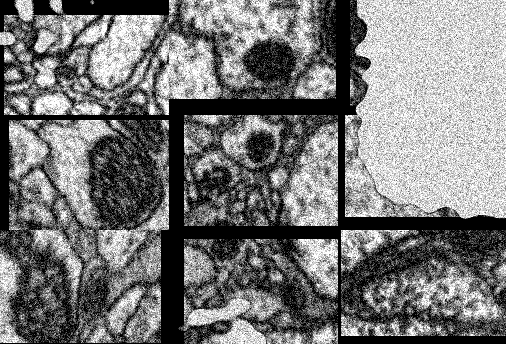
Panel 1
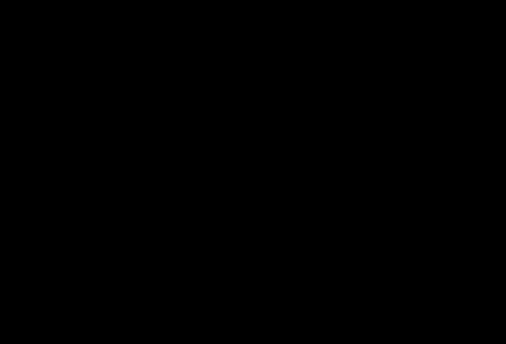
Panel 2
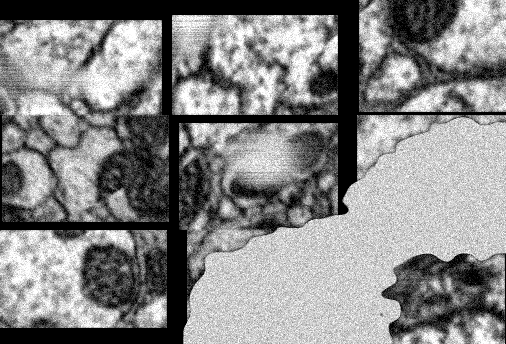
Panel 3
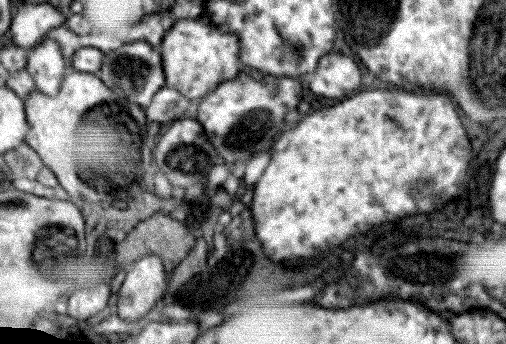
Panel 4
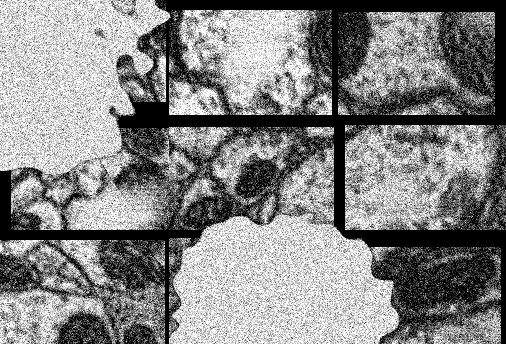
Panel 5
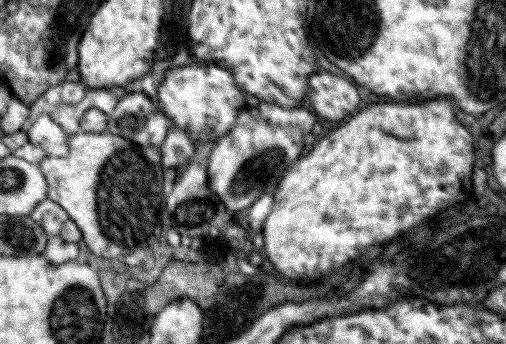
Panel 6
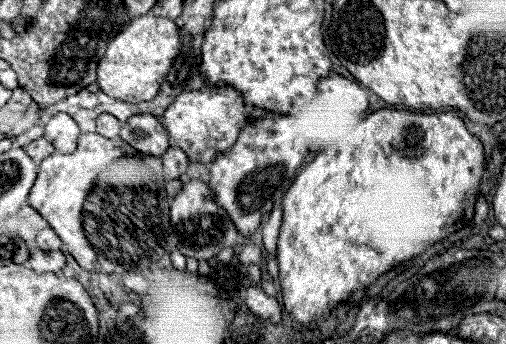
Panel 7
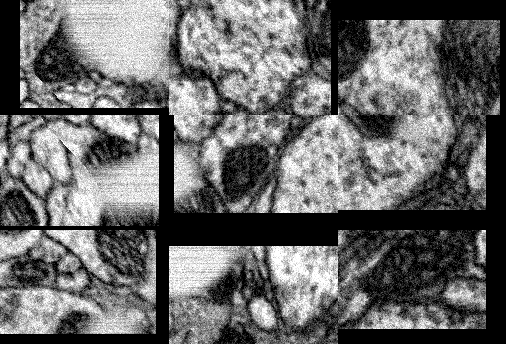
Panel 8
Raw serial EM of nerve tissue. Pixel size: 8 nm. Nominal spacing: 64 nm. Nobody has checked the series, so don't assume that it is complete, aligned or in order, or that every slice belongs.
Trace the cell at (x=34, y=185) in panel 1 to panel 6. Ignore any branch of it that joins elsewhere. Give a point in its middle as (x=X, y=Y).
(x=51, y=215)

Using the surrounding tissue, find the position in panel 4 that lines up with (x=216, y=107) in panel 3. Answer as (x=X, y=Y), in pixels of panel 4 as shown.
(x=210, y=47)

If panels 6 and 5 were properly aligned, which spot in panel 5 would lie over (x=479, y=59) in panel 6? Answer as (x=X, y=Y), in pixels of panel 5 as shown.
(x=458, y=54)

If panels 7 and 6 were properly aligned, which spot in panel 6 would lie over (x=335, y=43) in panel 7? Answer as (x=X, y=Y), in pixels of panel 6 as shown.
(x=320, y=38)

